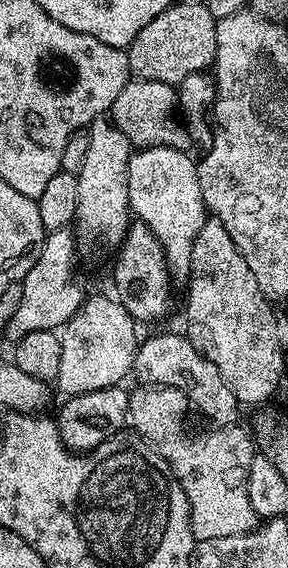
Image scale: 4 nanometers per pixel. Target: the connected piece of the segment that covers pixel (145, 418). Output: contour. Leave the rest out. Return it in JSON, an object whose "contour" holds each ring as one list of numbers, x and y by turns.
{"contour":[[146,384,136,385,136,390,133,389,128,393,127,399,129,400,129,408,127,409,127,421,130,429,138,434,140,438,144,438,152,450,156,454,160,454,169,465,171,465,171,475,177,479,181,484,181,488,185,492,185,496,189,500,189,512,191,513,191,527,193,528,193,536,199,542,205,540,213,540,214,538,224,538,225,536,233,536,234,534,248,534,253,529,260,525,261,519,255,515,253,504,249,504,249,488,247,487,247,469,253,459,257,457,257,447,253,441,252,435,246,429,242,430,242,425,236,424,233,426,220,426,218,428,210,428,204,434,191,434,187,435,183,431,183,417,186,416,187,410,189,411,189,403,187,397,182,394,177,388,169,388,168,386,149,386]]}

